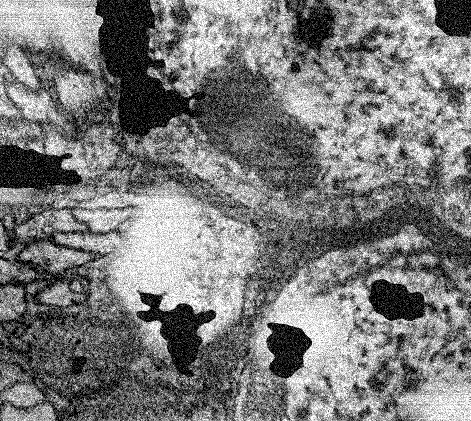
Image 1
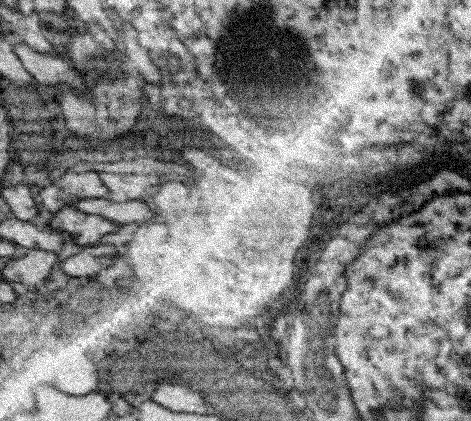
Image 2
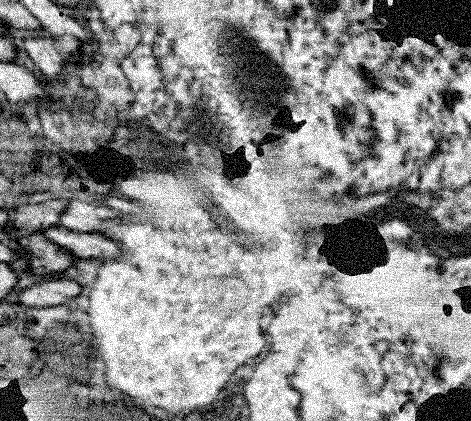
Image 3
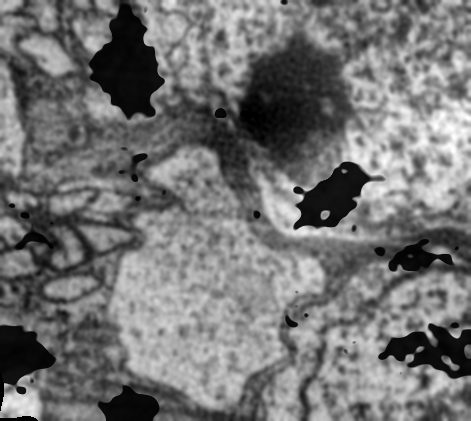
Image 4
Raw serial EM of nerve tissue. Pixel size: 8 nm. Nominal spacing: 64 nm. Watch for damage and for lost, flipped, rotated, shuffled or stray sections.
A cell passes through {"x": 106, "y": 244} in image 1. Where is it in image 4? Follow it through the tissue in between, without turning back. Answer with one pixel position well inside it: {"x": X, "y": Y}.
{"x": 99, "y": 237}

